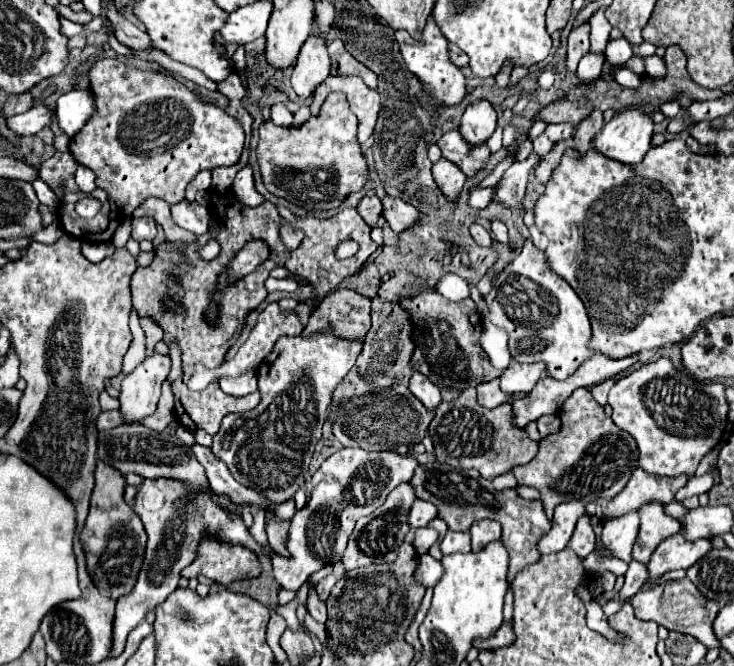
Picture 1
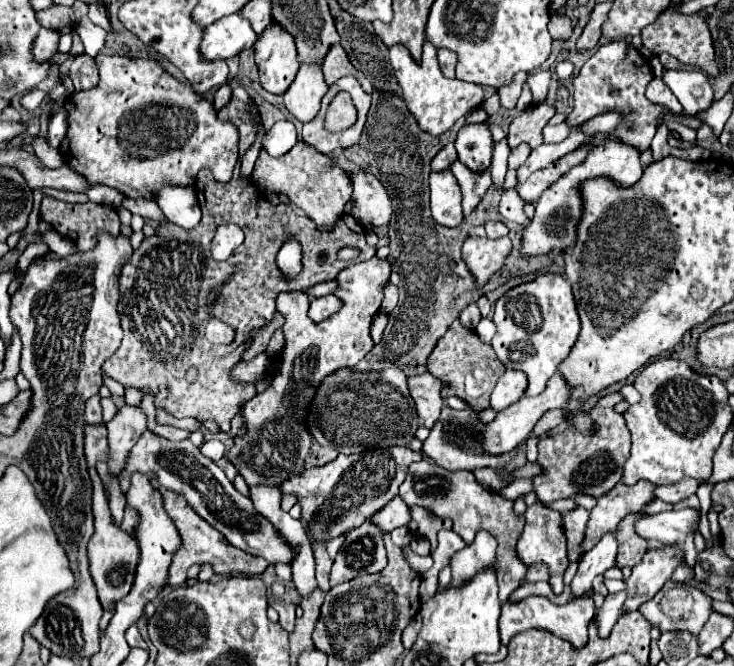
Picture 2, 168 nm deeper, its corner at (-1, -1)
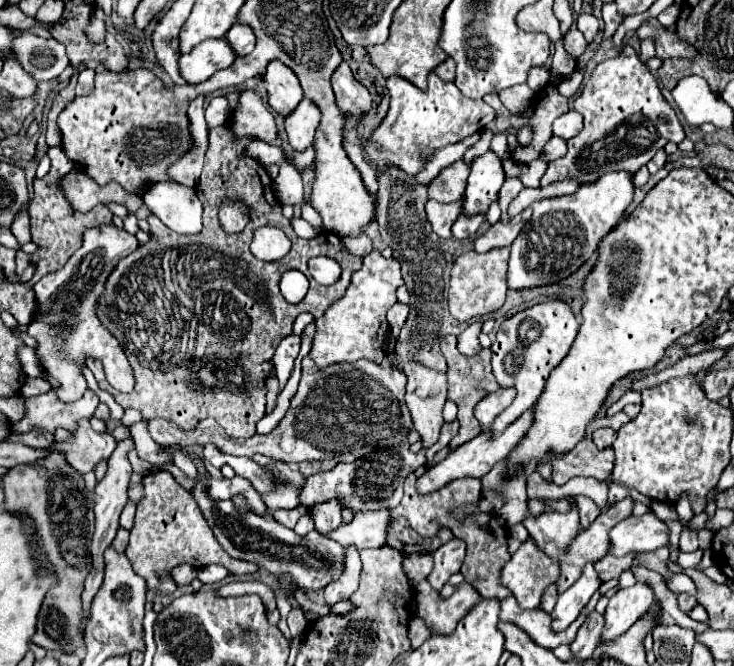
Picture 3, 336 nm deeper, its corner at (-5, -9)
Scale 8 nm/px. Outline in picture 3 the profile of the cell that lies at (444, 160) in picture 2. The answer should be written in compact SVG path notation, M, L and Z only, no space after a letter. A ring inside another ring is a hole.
M455 161L453 165L445 167L437 179L431 181L427 187L427 199L435 199L439 203L453 203L463 199L465 187L469 177L469 165L463 161Z

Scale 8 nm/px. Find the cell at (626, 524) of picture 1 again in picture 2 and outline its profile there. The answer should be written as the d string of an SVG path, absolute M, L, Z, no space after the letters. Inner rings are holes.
M605 533L601 541L581 557L577 575L573 577L573 583L571 583L571 589L577 597L581 597L585 591L591 589L591 581L597 575L603 575L607 569L615 567L617 549L619 545L617 545L615 533Z

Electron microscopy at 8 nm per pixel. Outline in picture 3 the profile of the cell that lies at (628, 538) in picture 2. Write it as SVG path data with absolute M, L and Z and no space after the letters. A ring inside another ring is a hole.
M633 553L625 555L625 557L613 557L613 555L605 555L601 561L595 563L595 571L599 575L599 579L605 583L609 579L619 577L625 569L629 569L633 563Z

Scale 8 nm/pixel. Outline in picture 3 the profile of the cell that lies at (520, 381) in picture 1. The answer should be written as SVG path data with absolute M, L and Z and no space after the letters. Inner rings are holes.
M497 389L489 395L485 395L477 405L475 405L475 419L481 425L481 431L485 433L487 425L493 423L493 417L497 417L503 409L511 405L515 397L515 389Z

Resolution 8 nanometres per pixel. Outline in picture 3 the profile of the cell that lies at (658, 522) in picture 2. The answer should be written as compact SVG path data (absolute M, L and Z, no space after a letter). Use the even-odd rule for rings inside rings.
M653 511L641 517L625 517L609 531L609 553L623 557L627 553L643 553L665 547L669 541L667 525L655 517Z

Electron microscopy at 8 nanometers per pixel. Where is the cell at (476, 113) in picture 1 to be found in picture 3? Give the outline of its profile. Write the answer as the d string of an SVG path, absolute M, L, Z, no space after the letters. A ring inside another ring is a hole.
M487 151L485 155L477 157L471 163L471 175L469 175L461 213L467 217L485 215L491 203L499 199L499 189L503 181L505 181L505 173L499 157L493 151Z

